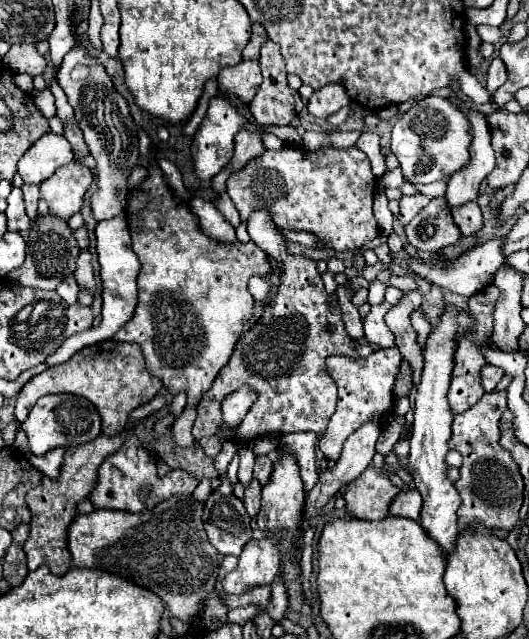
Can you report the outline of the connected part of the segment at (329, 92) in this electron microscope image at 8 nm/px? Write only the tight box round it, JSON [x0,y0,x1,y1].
[308,84,350,118]

